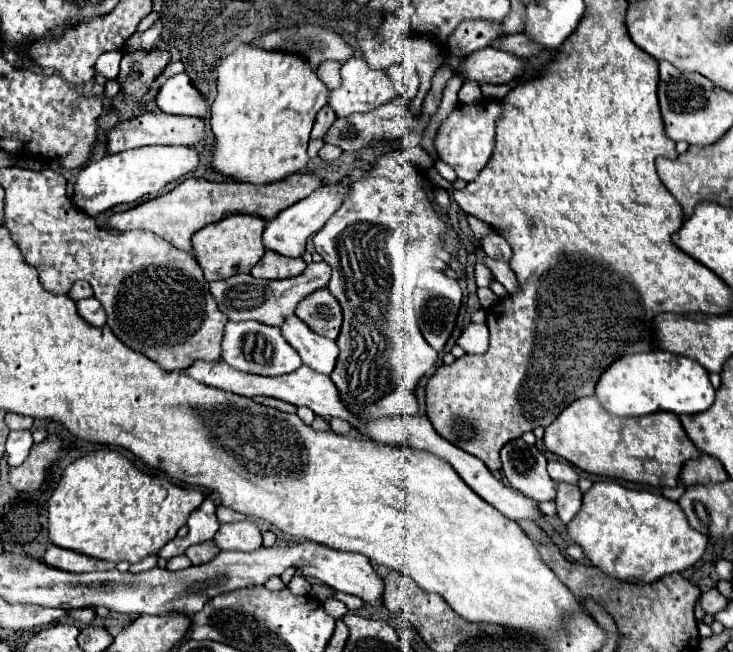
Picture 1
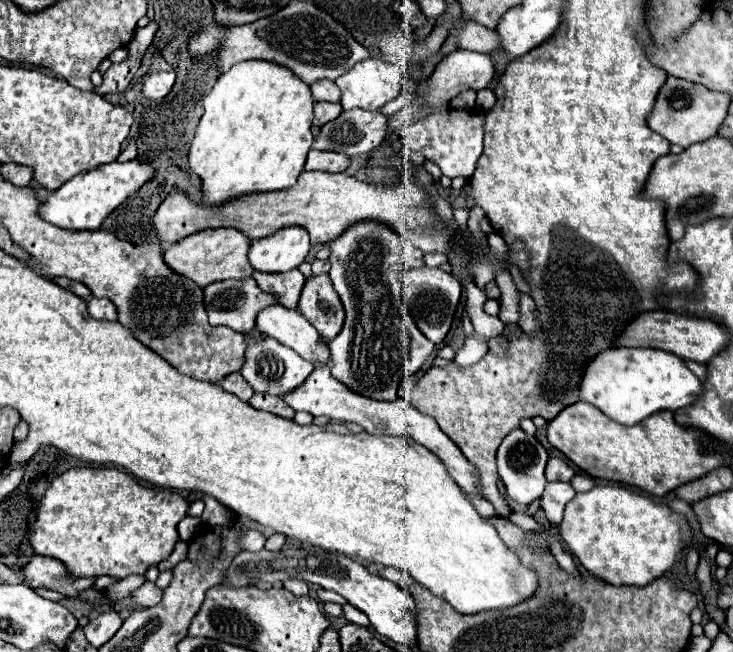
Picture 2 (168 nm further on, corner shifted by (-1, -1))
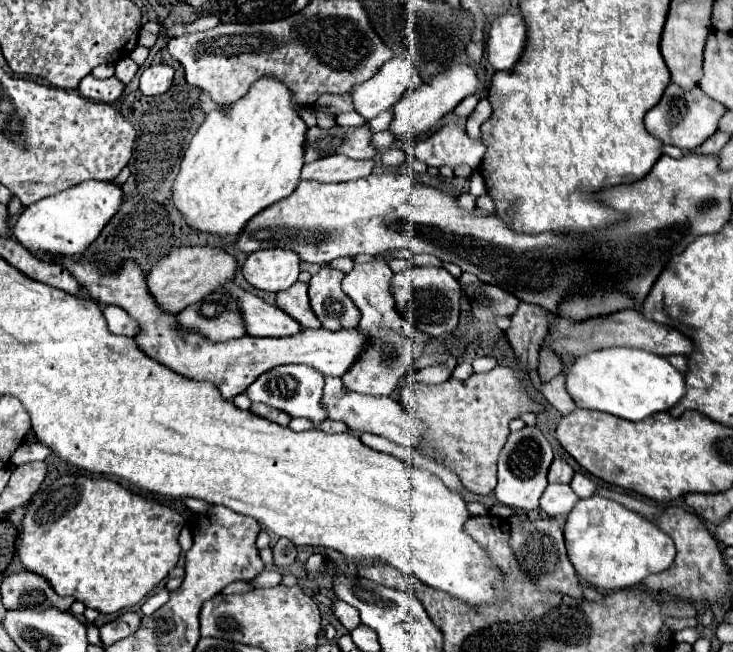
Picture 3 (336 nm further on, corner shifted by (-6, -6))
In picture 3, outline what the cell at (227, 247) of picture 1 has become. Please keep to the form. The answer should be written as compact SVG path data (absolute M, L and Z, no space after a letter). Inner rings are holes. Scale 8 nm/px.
M182 247L174 249L168 255L164 255L148 273L148 293L152 295L154 303L160 307L162 313L176 315L184 307L204 299L206 295L220 285L220 281L232 281L236 271L236 259L222 251L222 249L210 249L210 247Z

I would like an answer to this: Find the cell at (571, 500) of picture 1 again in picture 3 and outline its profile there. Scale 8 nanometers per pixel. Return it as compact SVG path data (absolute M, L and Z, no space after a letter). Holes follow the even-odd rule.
M548 485L540 497L540 509L546 515L568 515L576 505L578 495L570 489L570 485Z

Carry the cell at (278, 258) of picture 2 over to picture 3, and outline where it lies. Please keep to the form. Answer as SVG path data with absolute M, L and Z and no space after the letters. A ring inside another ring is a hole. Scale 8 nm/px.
M260 249L248 255L242 265L244 279L266 293L286 291L296 283L300 273L300 257L288 249Z

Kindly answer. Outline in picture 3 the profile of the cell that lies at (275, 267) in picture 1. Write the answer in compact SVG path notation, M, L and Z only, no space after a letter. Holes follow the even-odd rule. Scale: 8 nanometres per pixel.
M294 283L284 293L278 293L276 303L284 313L288 313L292 319L296 319L302 327L320 327L320 321L314 315L310 301L308 301L306 283Z

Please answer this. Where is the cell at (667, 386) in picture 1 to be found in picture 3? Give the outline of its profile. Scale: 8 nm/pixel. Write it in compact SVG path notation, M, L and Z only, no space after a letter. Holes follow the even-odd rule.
M610 347L576 357L566 369L566 391L582 409L606 411L628 421L642 421L654 413L668 411L684 397L686 383L682 377L684 375L660 355L630 347Z

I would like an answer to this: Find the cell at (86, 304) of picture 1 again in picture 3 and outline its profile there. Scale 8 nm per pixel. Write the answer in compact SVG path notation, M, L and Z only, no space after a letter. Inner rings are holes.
M108 305L104 309L104 317L108 321L108 329L114 333L114 335L124 335L124 337L130 337L134 339L138 333L140 333L140 325L122 309L122 307L112 307Z

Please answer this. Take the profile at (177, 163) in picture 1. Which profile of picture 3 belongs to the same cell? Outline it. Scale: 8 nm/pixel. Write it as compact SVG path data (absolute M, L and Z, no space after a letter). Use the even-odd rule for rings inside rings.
M84 181L84 185L76 185L24 207L12 233L14 239L40 261L56 263L60 257L78 257L94 243L104 225L118 211L120 201L122 189L118 185L110 181Z

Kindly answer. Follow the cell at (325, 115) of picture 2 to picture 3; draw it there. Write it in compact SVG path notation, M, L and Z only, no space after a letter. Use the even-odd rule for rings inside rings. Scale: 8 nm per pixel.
M356 111L342 113L342 115L336 117L336 121L338 121L340 125L344 125L344 127L358 127L358 125L366 125L366 123L368 123L368 121L366 121L360 113L356 113Z

